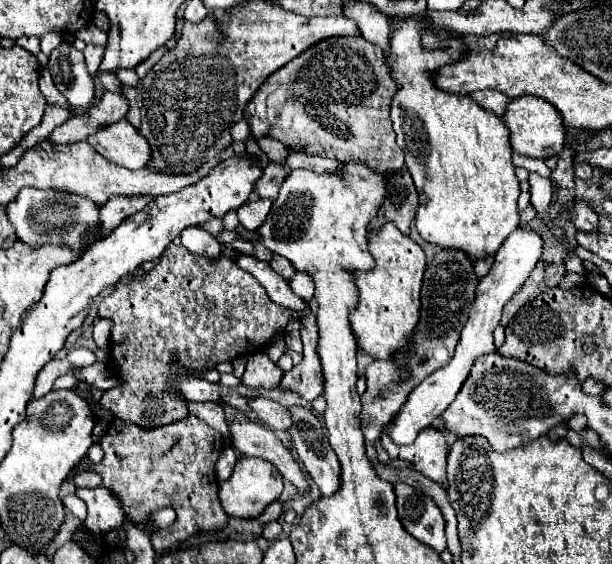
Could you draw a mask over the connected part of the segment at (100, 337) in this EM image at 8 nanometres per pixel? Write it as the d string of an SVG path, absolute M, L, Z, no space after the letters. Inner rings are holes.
M97 319L93 327L93 341L97 347L107 349L109 347L109 331L111 331L111 321L109 319Z

